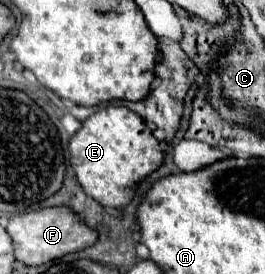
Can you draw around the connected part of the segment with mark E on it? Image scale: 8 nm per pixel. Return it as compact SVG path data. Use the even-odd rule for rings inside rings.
M107 106L81 122L81 128L69 140L71 168L87 196L105 208L123 208L141 178L151 174L163 162L157 138L145 120L123 106Z

